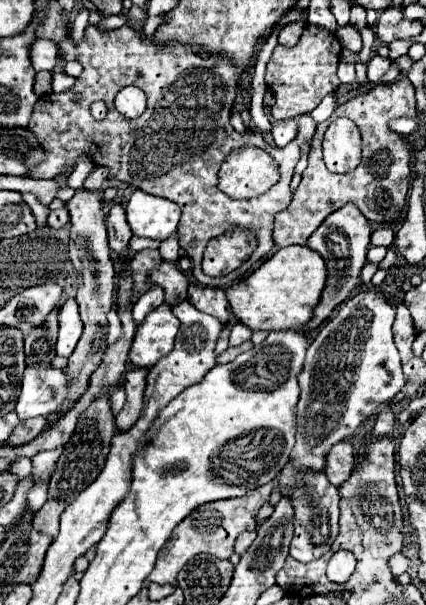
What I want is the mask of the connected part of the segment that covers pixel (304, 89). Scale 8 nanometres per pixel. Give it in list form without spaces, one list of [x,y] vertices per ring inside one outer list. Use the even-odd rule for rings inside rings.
[[[313,24],[305,26],[297,46],[289,50],[273,50],[265,74],[267,88],[275,96],[275,104],[271,106],[273,120],[287,120],[301,114],[309,114],[313,108],[319,106],[319,102],[329,92],[335,92],[341,84],[337,78],[339,56],[341,56],[341,44],[337,36]]]

